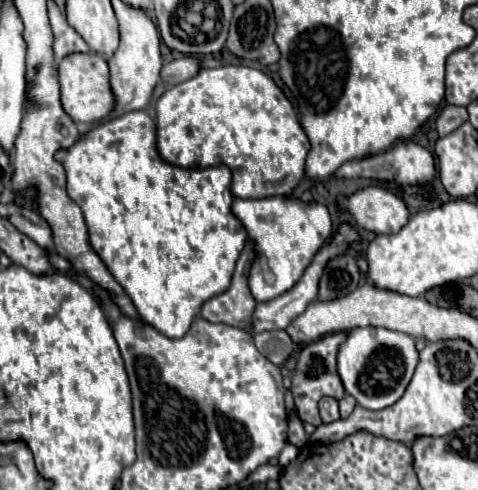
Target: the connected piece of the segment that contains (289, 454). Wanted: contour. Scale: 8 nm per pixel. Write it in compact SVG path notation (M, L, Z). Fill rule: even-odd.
M287 442L279 455L279 465L282 467L286 467L292 460L294 460L294 458L296 458L298 453L299 448Z

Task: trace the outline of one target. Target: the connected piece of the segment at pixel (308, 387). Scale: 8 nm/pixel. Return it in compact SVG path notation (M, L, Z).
M342 332L328 334L328 336L320 338L318 342L310 342L302 348L298 362L296 362L296 368L292 370L292 396L296 402L298 418L302 422L310 422L314 426L320 426L322 424L320 412L318 412L320 398L324 398L324 396L330 396L334 400L344 398L344 386L342 386L338 372L336 372L336 352L338 352L338 346L344 342L344 338L346 338L346 334L342 334Z

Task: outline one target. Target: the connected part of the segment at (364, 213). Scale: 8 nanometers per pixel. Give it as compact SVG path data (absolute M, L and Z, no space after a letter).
M368 186L346 196L340 210L348 212L360 228L374 234L394 234L408 222L406 204L378 186Z

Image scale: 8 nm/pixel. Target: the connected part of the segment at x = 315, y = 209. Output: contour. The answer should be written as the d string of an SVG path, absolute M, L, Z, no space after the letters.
M272 196L272 198L262 198L262 200L236 198L232 204L232 212L240 218L240 222L244 224L248 236L254 240L254 246L256 246L256 258L254 258L254 264L252 264L252 270L248 276L248 284L250 284L250 290L252 290L252 296L256 298L256 302L268 302L268 300L274 300L280 294L288 292L300 280L304 270L314 260L316 252L322 248L322 244L332 234L330 214L328 214L326 206L322 206L318 202L304 204L302 200L290 200L286 196Z

